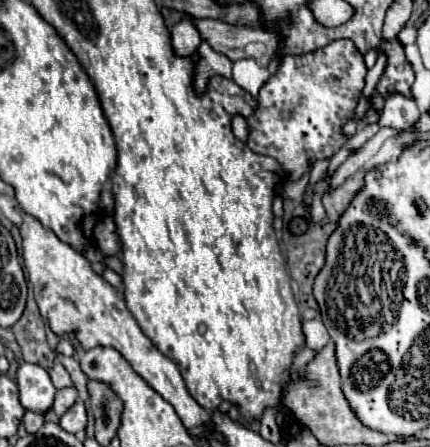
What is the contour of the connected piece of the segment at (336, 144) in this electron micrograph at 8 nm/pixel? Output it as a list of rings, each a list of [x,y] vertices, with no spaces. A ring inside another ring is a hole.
[[[334,40],[302,56],[282,56],[278,70],[260,88],[258,106],[248,118],[250,150],[278,160],[288,180],[300,180],[316,160],[330,160],[348,142],[342,128],[354,118],[366,72],[364,56],[352,40]]]

